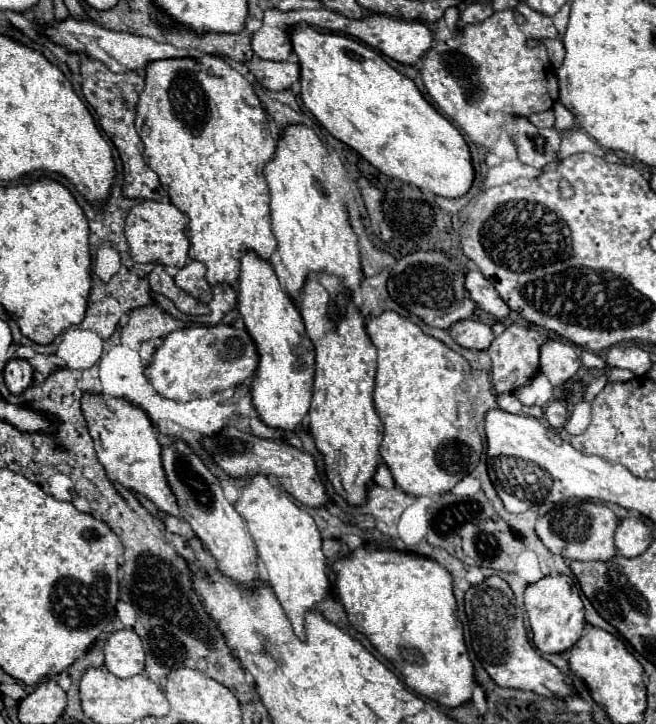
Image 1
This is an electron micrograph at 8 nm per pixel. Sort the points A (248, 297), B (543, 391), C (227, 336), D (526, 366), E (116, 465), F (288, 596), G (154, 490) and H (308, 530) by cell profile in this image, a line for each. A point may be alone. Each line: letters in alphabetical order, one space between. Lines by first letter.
A
B
C
D
E G
F H

